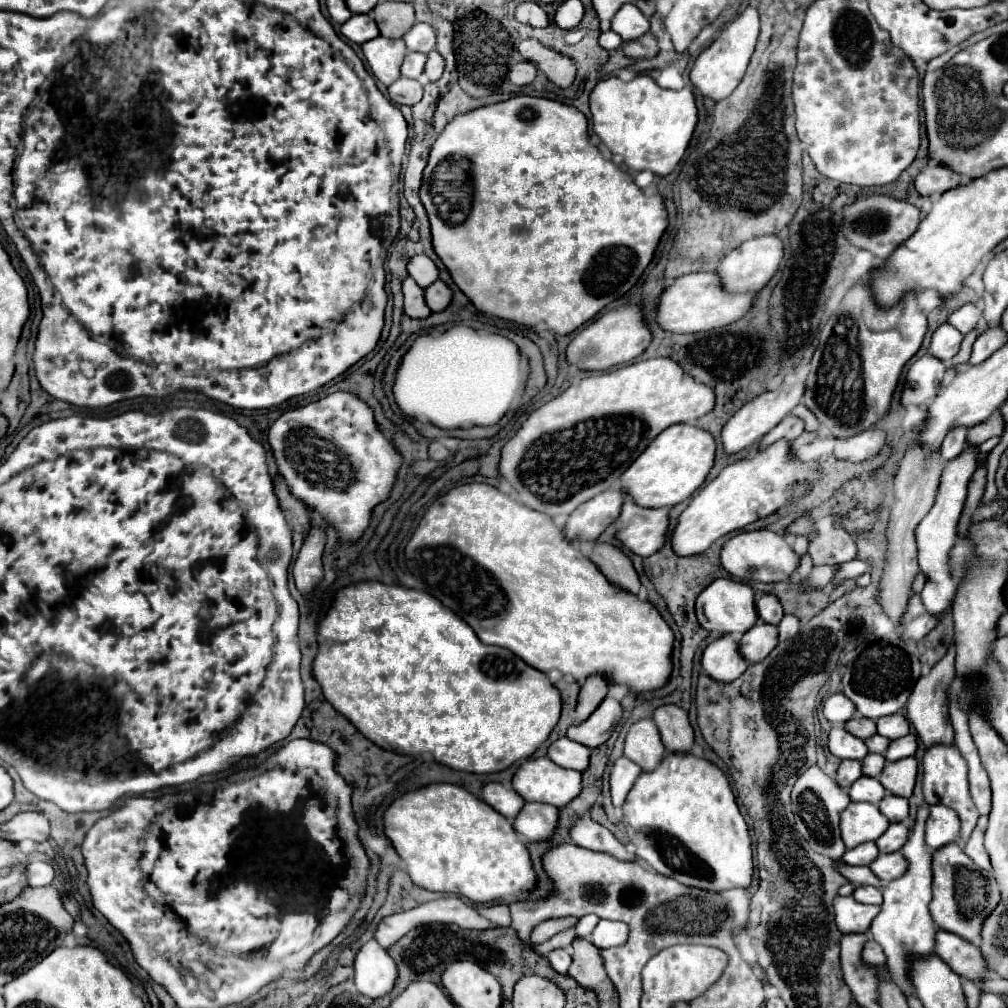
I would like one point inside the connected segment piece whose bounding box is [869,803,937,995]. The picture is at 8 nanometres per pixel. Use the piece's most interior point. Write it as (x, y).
(904, 928)

